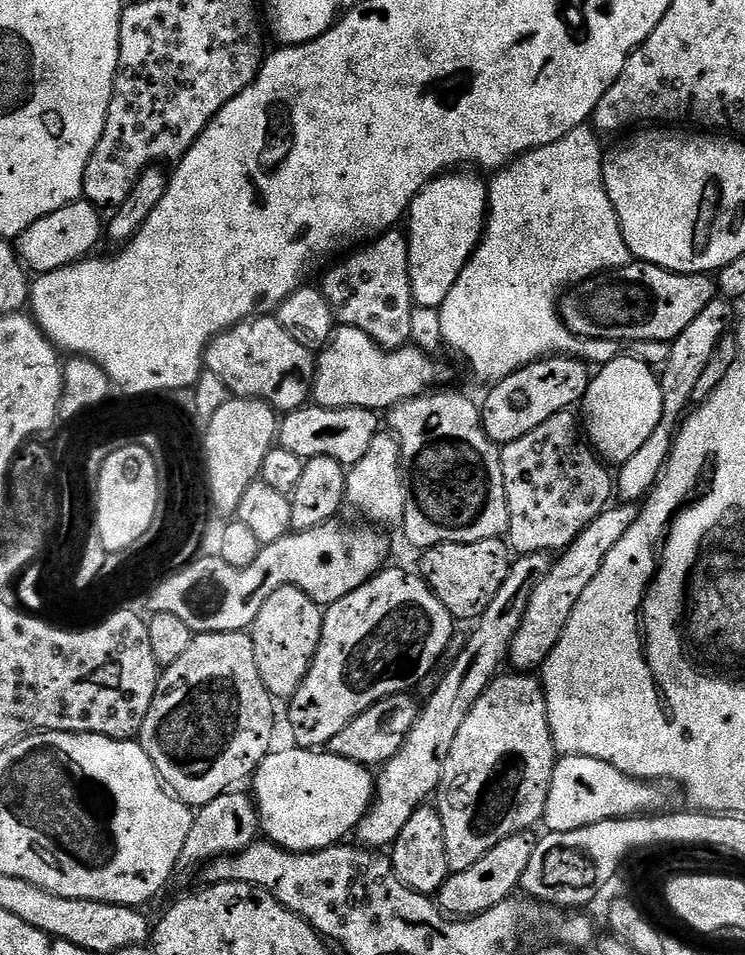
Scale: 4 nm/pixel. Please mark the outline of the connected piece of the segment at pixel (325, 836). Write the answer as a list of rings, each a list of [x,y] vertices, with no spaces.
[[[291,746],[292,748],[284,748],[279,750],[273,750],[268,753],[268,757],[256,767],[255,772],[250,777],[251,795],[254,797],[256,803],[256,812],[260,816],[260,832],[271,843],[277,844],[280,848],[284,848],[288,852],[317,852],[323,848],[331,848],[333,844],[339,844],[345,838],[351,837],[356,831],[356,827],[362,822],[362,818],[368,812],[368,809],[372,807],[374,803],[374,776],[369,769],[358,762],[350,762],[346,758],[338,758],[332,755],[327,750],[313,750],[310,748],[301,748],[299,746]]]

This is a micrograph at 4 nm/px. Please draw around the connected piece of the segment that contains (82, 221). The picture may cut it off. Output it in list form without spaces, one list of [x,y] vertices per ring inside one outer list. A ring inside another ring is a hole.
[[[79,199],[72,204],[62,206],[54,214],[46,214],[46,218],[38,218],[18,237],[18,255],[25,267],[36,274],[53,272],[87,260],[99,246],[106,232],[106,224],[102,219],[101,209],[86,199]]]

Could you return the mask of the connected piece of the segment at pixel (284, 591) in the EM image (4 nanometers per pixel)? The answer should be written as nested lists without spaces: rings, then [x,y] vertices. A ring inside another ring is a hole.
[[[286,586],[274,590],[270,598],[258,610],[250,635],[254,642],[254,662],[258,662],[258,674],[266,690],[277,701],[287,701],[298,690],[304,676],[310,670],[318,642],[322,638],[322,622],[325,609],[316,604],[302,590]]]

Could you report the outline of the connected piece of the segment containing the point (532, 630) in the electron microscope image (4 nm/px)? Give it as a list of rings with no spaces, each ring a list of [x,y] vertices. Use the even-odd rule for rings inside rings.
[[[620,502],[605,508],[601,516],[594,518],[594,522],[590,522],[590,526],[586,526],[586,530],[582,530],[582,534],[578,534],[578,538],[553,559],[551,570],[536,584],[522,626],[512,643],[510,664],[513,669],[536,670],[548,659],[558,638],[562,638],[562,630],[566,630],[566,622],[570,622],[570,614],[574,614],[574,606],[578,606],[578,598],[582,598],[586,586],[594,582],[594,574],[602,570],[606,554],[610,554],[622,534],[634,526],[637,511],[635,503]]]

